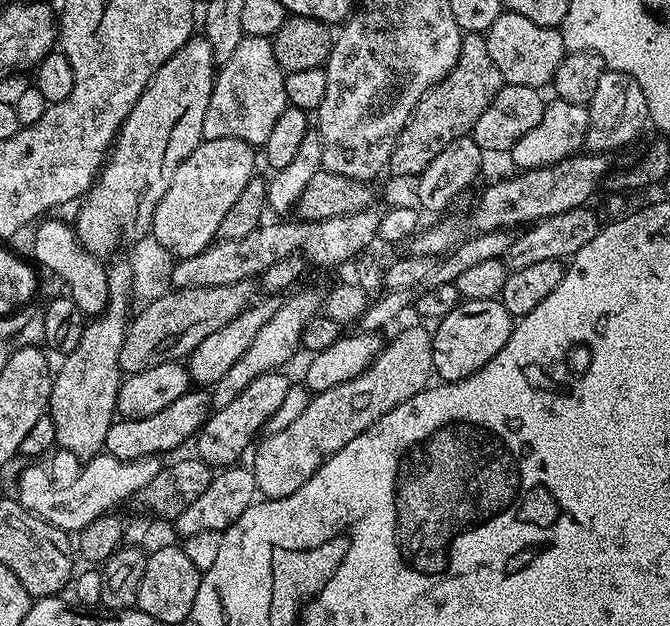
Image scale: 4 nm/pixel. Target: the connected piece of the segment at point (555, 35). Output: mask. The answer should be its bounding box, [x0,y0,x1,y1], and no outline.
[486,11,566,89]

